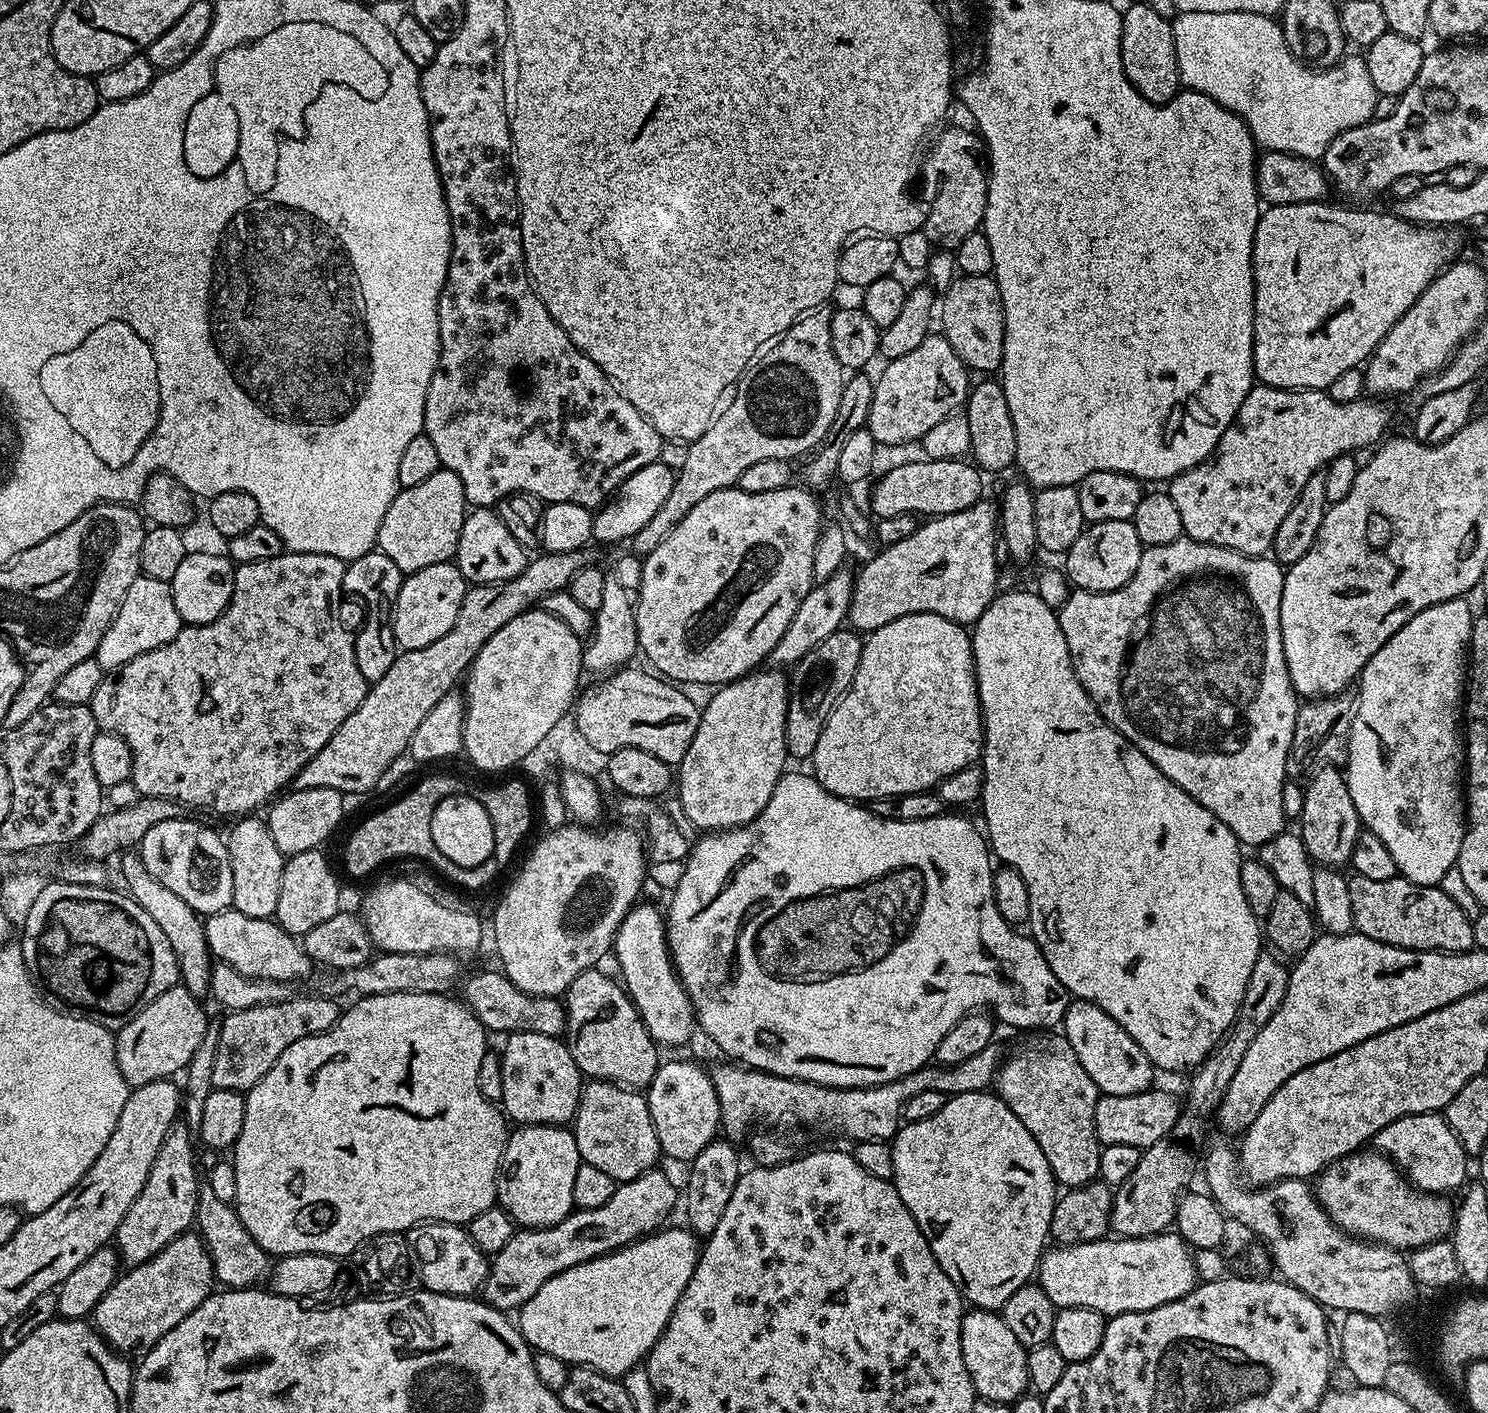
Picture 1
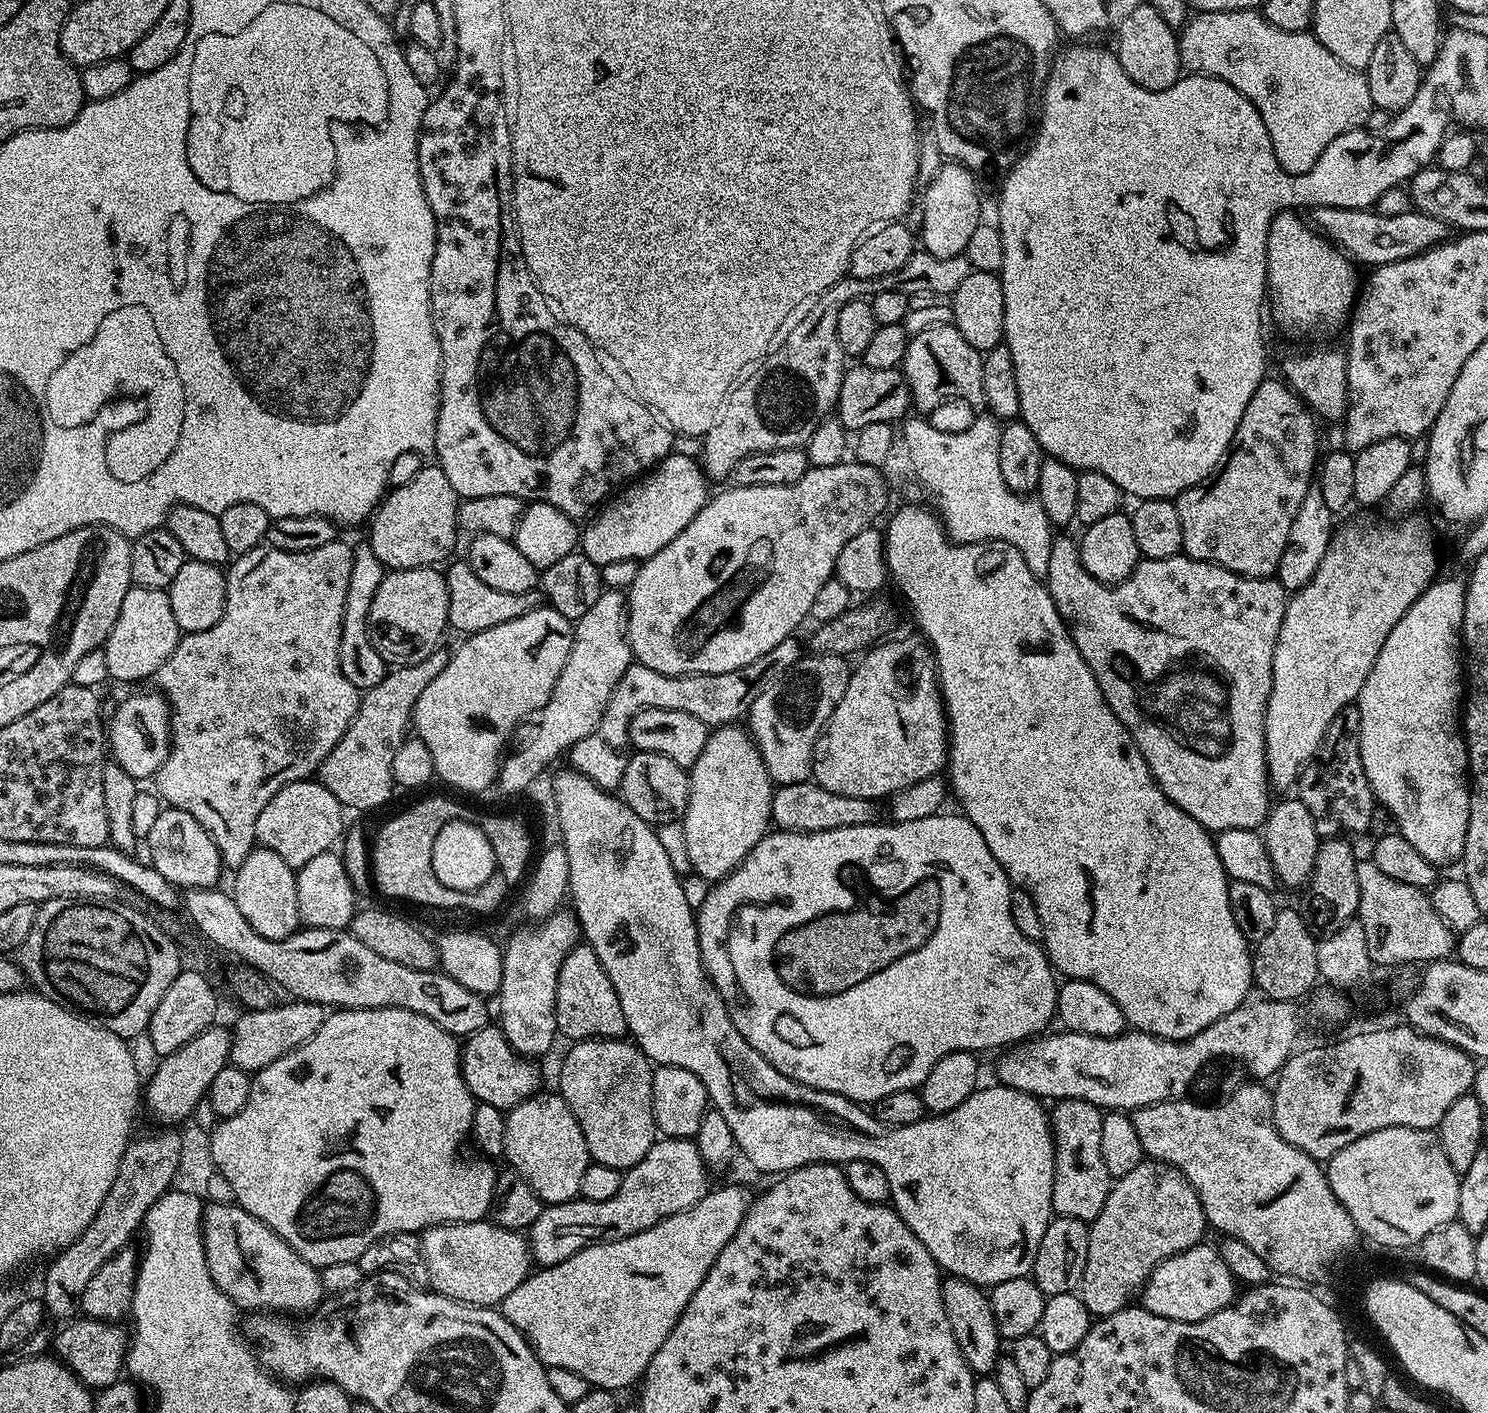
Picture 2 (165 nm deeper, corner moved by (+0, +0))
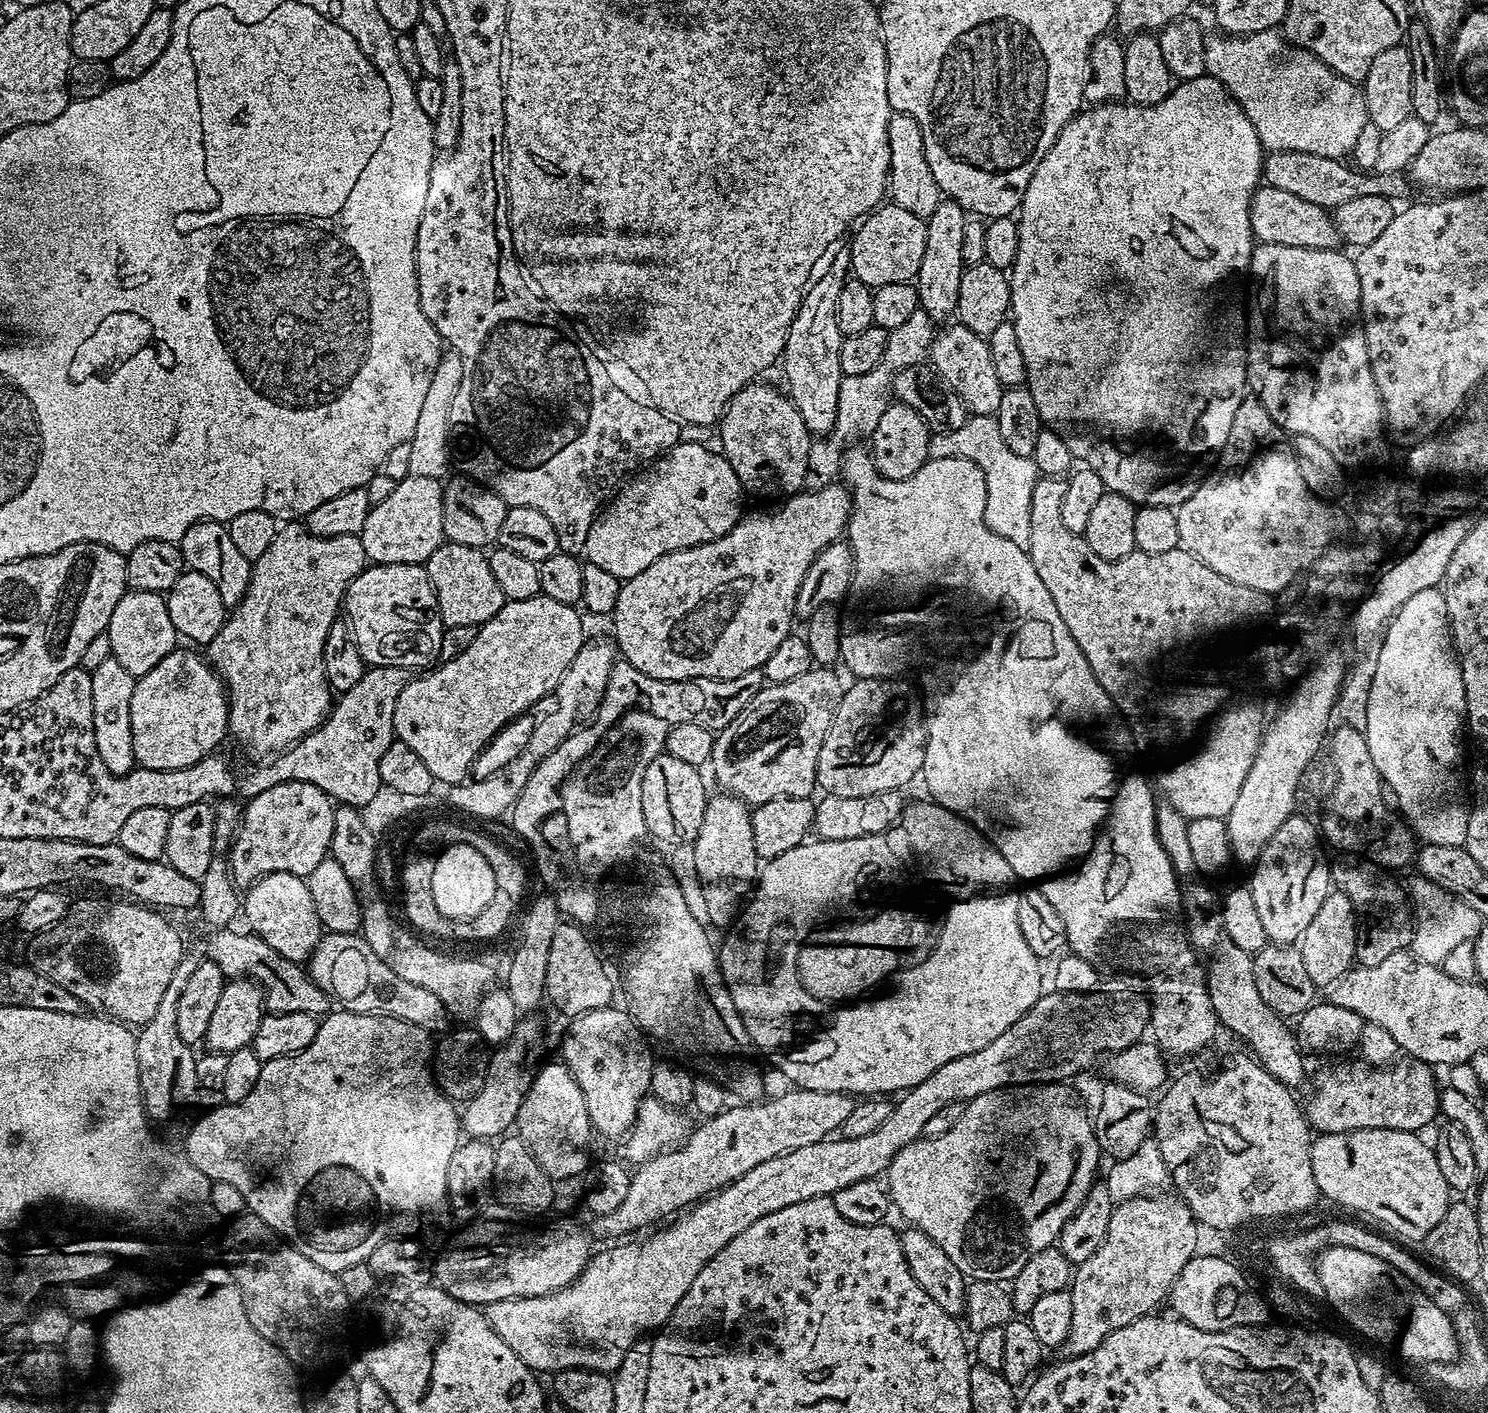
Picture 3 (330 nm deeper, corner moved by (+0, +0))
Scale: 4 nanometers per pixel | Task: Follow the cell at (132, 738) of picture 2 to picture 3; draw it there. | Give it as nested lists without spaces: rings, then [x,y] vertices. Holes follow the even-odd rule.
[[[184,646],[177,647],[175,652],[166,654],[166,658],[162,658],[162,662],[158,662],[158,666],[154,666],[154,670],[150,670],[144,676],[139,677],[134,686],[134,698],[130,698],[130,731],[134,734],[134,758],[137,765],[150,770],[178,770],[179,768],[189,768],[194,766],[194,762],[198,762],[204,756],[211,756],[217,751],[216,748],[223,742],[224,736],[229,735],[228,731],[228,693],[224,687],[223,680],[220,675],[213,670],[212,665],[208,663],[203,655],[200,656],[196,652],[187,652]]]

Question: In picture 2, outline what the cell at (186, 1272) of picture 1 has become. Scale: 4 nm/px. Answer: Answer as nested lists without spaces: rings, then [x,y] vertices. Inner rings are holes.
[[[76,1318],[63,1325],[64,1332],[55,1333],[54,1352],[63,1363],[67,1364],[75,1376],[89,1389],[103,1390],[114,1381],[121,1379],[126,1368],[126,1357],[130,1347],[130,1336],[120,1329],[121,1325],[106,1320]]]

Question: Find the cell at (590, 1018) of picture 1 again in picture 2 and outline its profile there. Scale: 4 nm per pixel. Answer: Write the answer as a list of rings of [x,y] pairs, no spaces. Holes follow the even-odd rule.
[[[586,942],[577,943],[570,949],[562,962],[562,970],[558,970],[556,983],[556,1026],[561,1037],[569,1036],[569,1041],[599,1038],[601,1040],[618,1040],[628,1032],[626,1014],[622,1014],[622,1002],[618,1002],[618,994],[602,966],[598,962],[598,954]]]

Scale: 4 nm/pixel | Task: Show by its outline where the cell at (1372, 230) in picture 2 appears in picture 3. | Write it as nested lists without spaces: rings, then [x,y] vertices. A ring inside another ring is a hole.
[[[1264,184],[1256,189],[1250,202],[1250,226],[1253,237],[1261,244],[1274,246],[1306,246],[1306,250],[1330,250],[1341,243],[1340,233],[1336,231],[1336,221],[1333,213],[1322,206],[1314,206],[1314,202],[1305,202],[1304,199],[1288,193],[1287,190],[1278,190],[1278,186]]]

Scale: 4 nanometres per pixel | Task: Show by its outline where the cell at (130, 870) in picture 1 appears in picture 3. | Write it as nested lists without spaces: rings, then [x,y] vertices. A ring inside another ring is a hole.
[[[113,656],[106,658],[106,662],[100,663],[92,672],[92,688],[94,693],[94,746],[98,746],[98,758],[106,765],[106,770],[115,776],[124,776],[137,767],[134,758],[134,734],[130,731],[130,698],[134,698],[134,686],[137,677],[122,666]]]

